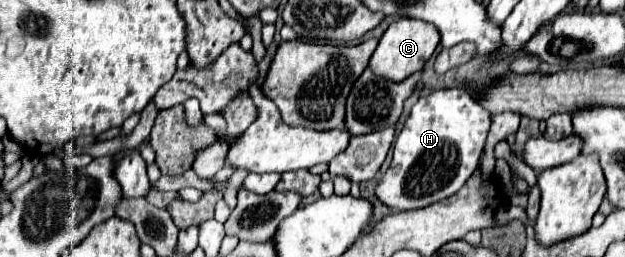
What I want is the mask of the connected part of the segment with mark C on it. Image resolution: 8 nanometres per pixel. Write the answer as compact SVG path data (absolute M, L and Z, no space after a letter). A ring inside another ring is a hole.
M400 17L382 35L382 39L370 59L370 69L376 75L382 75L390 81L402 81L402 79L410 77L412 73L422 71L422 67L432 57L432 53L436 51L438 45L440 45L440 33L434 25L412 19L412 17Z

